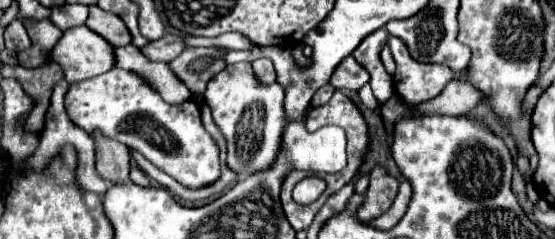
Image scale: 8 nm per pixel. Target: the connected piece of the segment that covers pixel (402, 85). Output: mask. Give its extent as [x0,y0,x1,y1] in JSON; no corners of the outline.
[387,35,469,107]

